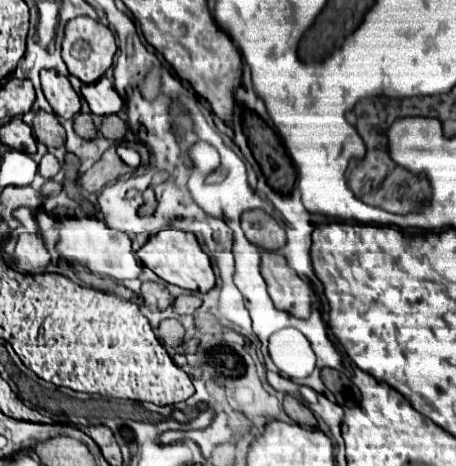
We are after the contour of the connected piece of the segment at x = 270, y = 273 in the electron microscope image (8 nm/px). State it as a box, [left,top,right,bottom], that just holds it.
[261,253,311,317]

